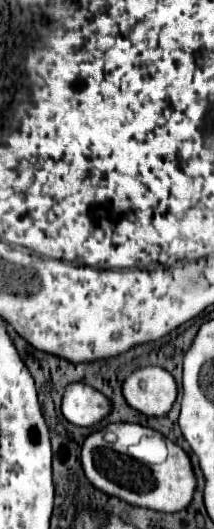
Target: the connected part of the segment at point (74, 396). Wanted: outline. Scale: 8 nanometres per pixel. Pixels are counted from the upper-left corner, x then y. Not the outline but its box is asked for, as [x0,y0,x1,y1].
[61,383,111,427]

